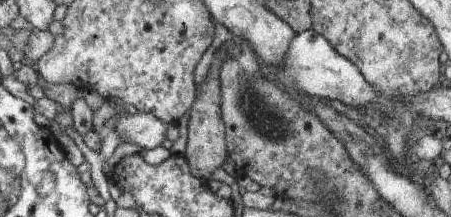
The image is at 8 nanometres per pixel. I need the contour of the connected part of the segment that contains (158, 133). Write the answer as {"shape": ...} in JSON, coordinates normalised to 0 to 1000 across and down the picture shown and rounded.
{"shape":[[[304,516],[264,539],[253,599],[268,627],[271,659],[304,664],[313,687],[341,687],[366,650],[370,581],[346,530]]]}

